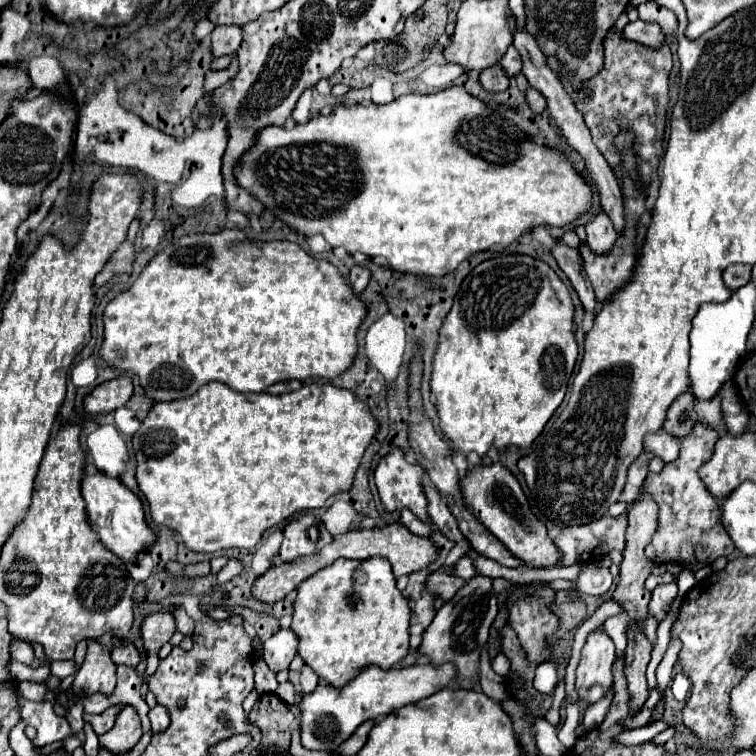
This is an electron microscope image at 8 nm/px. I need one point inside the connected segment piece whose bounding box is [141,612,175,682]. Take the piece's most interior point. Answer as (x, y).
(158, 628)

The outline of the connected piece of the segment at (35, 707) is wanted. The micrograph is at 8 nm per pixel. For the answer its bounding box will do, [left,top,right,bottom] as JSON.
[19,696,75,748]

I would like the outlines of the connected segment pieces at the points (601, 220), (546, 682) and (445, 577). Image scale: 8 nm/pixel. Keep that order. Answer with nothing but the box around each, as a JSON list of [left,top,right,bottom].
[[587,212,617,254],[535,662,557,694],[427,568,465,600]]

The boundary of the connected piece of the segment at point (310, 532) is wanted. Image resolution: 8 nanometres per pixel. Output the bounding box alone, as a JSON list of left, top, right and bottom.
[281,514,333,562]

